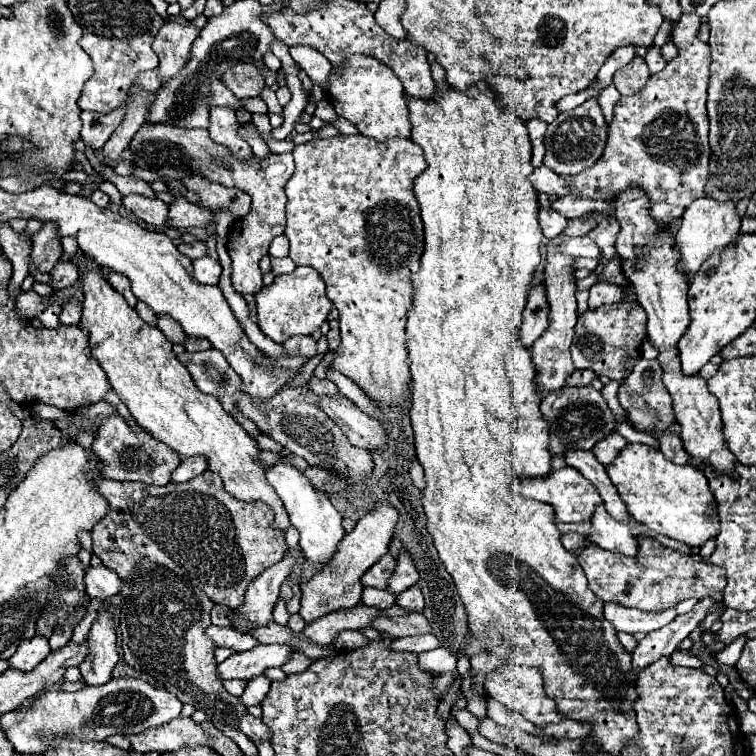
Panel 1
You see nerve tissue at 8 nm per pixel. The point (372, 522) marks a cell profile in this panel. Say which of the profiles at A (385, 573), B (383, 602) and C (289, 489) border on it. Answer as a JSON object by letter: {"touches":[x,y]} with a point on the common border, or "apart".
{"A":{"touches":[370,567]},"B":{"touches":[361,594]},"C":{"touches":[336,551]}}

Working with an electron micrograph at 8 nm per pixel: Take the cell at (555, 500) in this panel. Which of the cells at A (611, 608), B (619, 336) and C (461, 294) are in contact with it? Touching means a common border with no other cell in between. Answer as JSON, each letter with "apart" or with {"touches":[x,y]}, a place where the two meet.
{"A":"apart","B":"apart","C":{"touches":[535,499]}}

